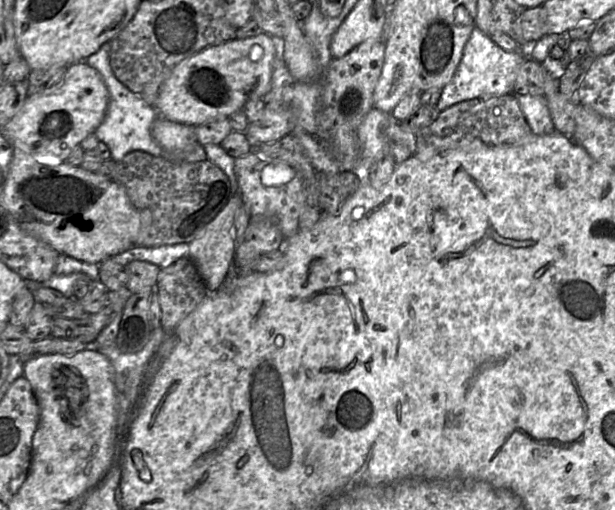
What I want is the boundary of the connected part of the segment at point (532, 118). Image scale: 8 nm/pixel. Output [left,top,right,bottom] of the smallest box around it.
[516,95,555,135]

